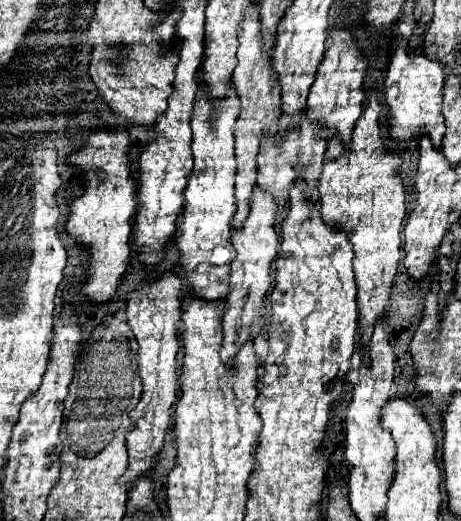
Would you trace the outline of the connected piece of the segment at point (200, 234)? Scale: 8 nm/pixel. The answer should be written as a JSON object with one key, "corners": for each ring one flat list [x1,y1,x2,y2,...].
{"corners":[[204,70,196,74,198,94,194,100,192,114,192,154,194,168,188,174,188,184,184,188,186,208,182,212,180,234,176,246,182,252,180,266,184,268,192,292,206,300,218,300,228,294,228,272,230,260,236,257,236,251,228,242,232,216,236,212,234,200,234,174,236,174,236,156,234,156,234,124,240,116,240,96,236,86,230,86,228,96,212,98,210,88,206,88]]}

